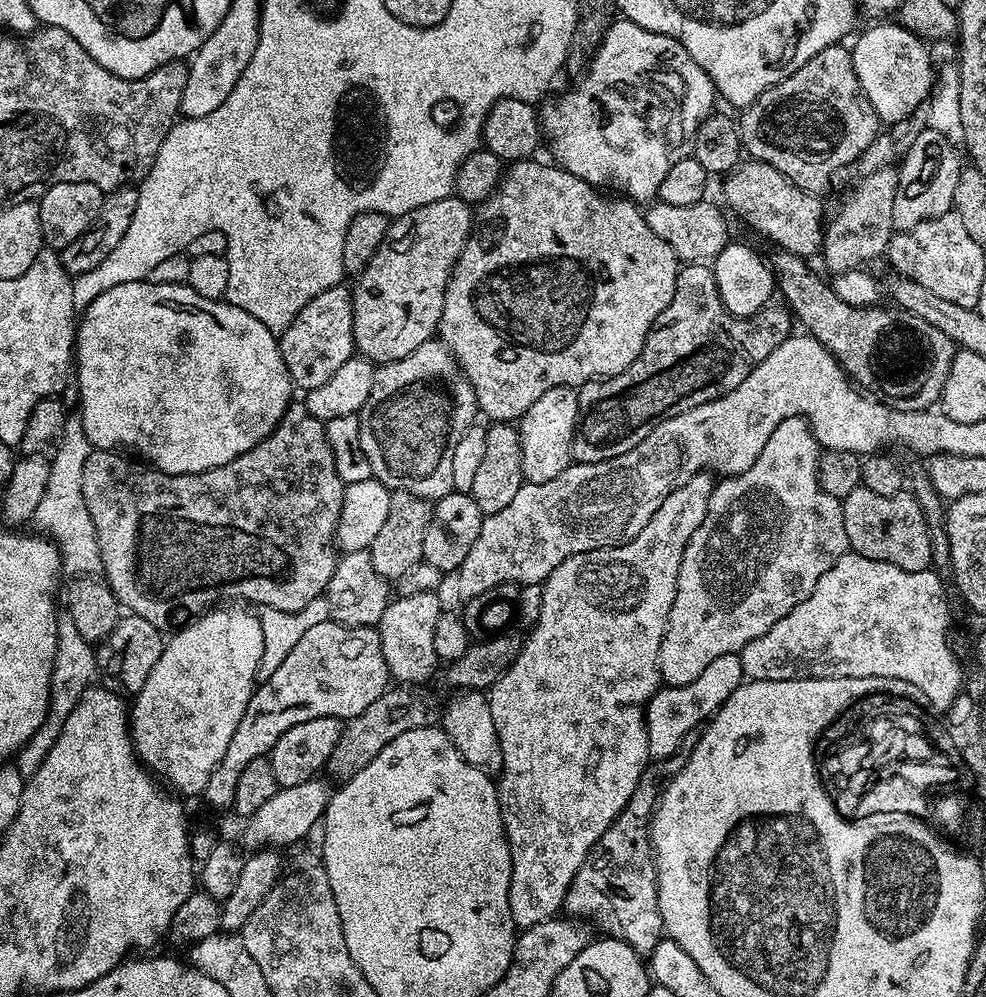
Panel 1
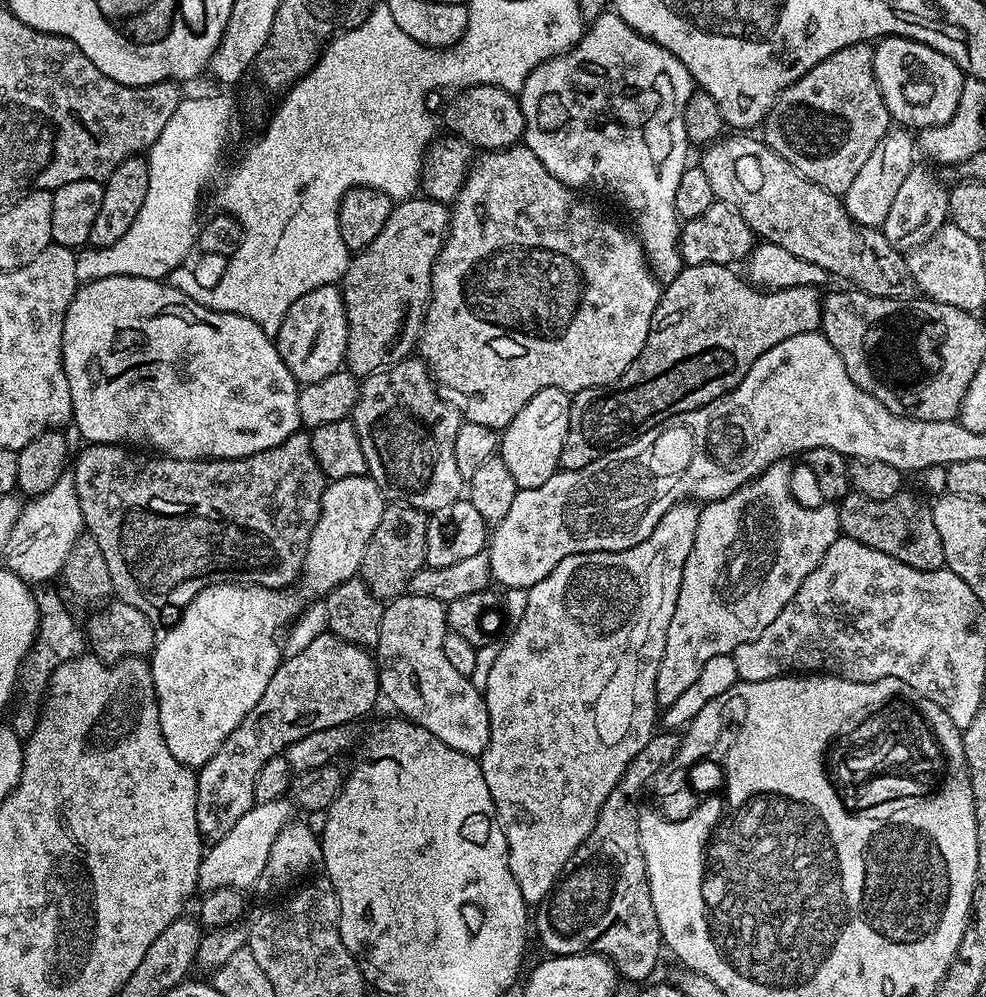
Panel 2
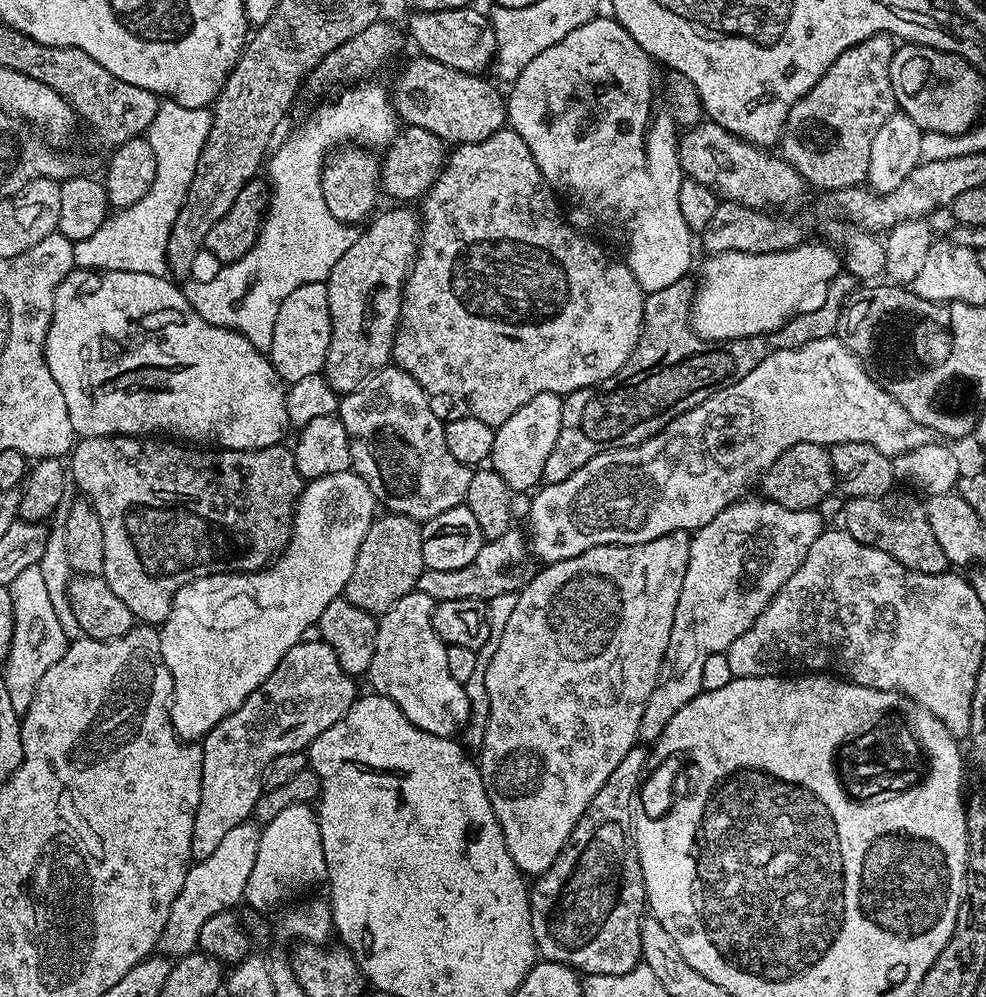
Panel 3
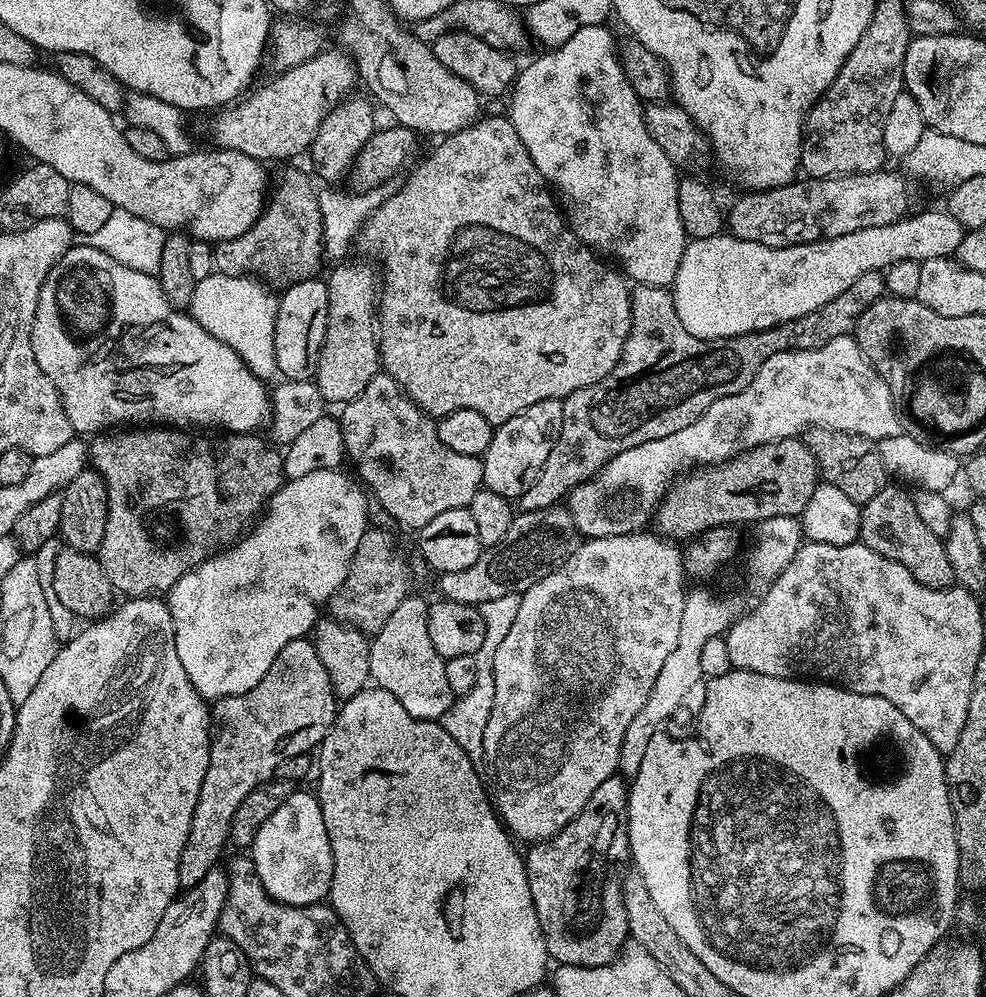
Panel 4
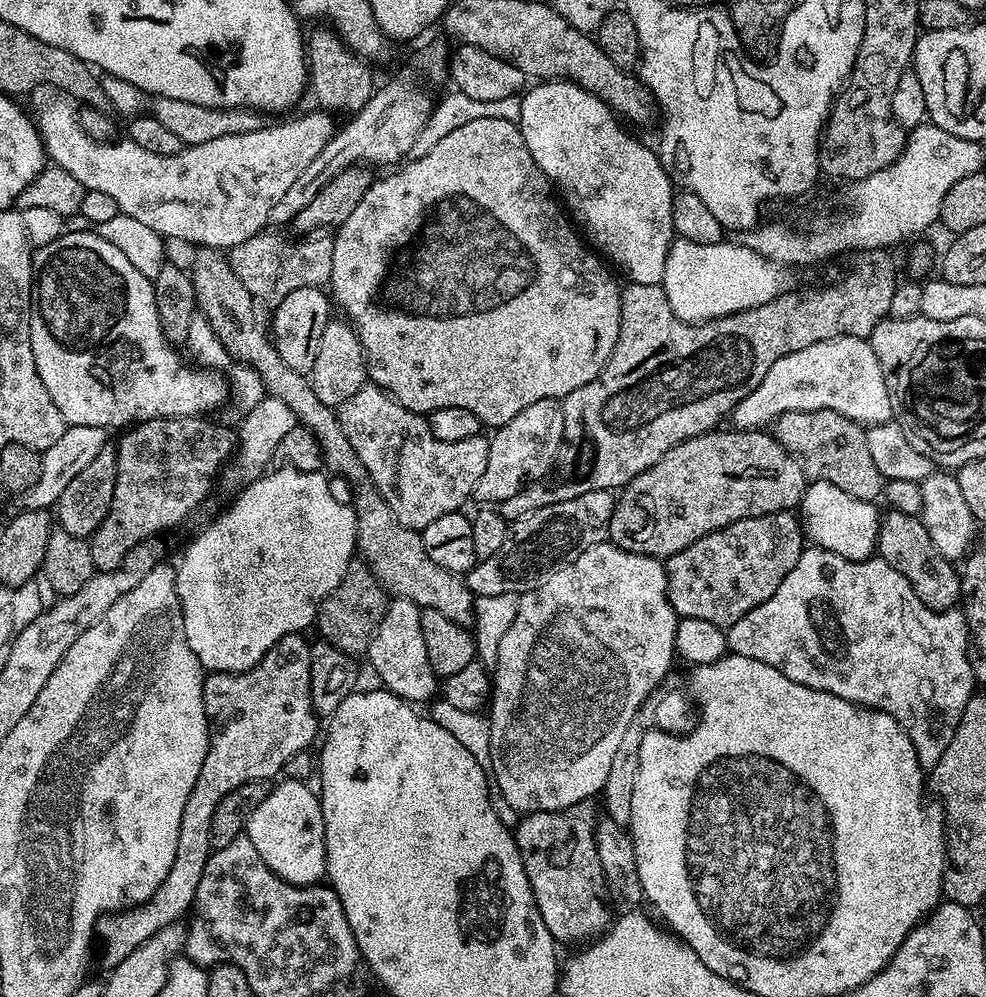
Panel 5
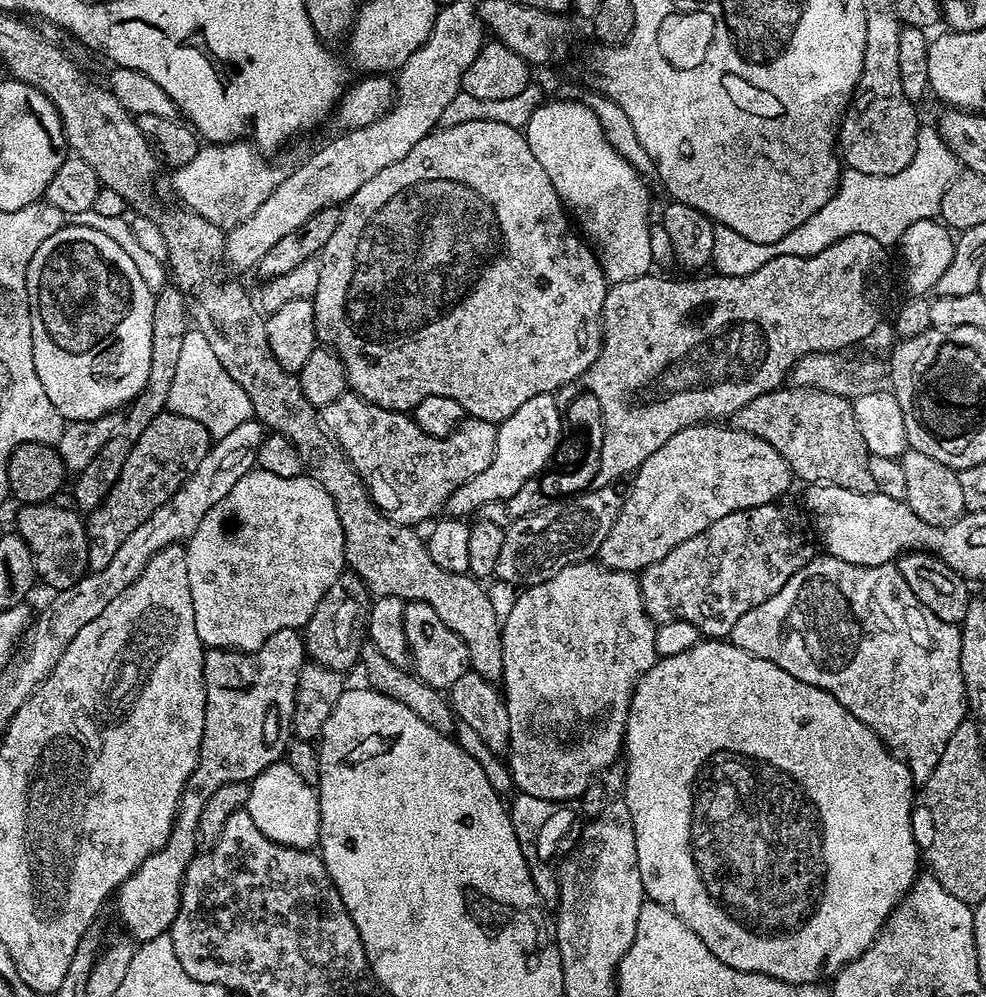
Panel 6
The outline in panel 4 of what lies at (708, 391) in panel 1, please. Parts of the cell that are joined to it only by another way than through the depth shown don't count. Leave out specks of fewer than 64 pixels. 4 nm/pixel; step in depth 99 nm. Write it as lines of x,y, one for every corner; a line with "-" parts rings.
879,271
867,272
850,286
850,290
842,290
838,298
834,298
826,306
814,310
797,320
787,320
785,324
779,324
768,328
764,332
751,332
741,336
731,336
728,340
699,340
689,334
678,322
678,314
674,310
674,298
667,287
658,285
639,284
631,289
632,297
632,325
630,334
622,346
622,354
619,362
614,366
612,373
612,400
605,404
606,410
592,418
583,418
579,411
582,404
582,394
575,392
565,396
562,403
564,417
562,418
562,430
560,437
554,442
550,450
550,458
546,458
546,466
542,466
542,474
534,478
530,490
520,495
518,508
520,512
533,512
534,510
546,510
559,505
567,497
573,488
591,480
597,472
603,468
606,462
610,462
622,450
638,446
642,442
661,440
666,434
674,434
674,430
682,430
682,426
690,426
690,422
697,420
718,398
726,398
730,394
738,394
754,382
754,374
762,370
762,362
779,352
797,352
807,348
821,348
826,342
849,335
855,329
856,319
878,299
885,295
883,275

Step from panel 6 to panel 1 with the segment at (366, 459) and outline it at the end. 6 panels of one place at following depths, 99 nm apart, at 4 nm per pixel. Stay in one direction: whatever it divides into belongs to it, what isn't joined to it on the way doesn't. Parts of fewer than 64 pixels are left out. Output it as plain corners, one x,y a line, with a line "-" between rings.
439,339
422,342
414,354
406,354
406,358
398,362
379,365
374,374
374,386
370,386
370,398
358,415
362,450
366,450
366,458
370,458
375,479
392,492
414,494
433,502
453,491
454,446
458,446
462,434
466,434
468,427
477,419
478,409
476,395
464,377
464,371
452,357
452,351

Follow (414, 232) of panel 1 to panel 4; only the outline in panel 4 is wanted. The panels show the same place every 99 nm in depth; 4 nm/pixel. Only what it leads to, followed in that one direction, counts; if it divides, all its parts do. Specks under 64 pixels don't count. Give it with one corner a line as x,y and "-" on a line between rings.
371,263
340,264
329,276
326,338
318,354
314,382
329,405
349,404
381,371
378,331
378,272

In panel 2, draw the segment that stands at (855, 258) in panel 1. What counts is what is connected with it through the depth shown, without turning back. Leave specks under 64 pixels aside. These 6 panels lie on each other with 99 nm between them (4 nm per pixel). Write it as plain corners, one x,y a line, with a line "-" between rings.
904,130
888,131
882,142
874,146
874,151
870,153
870,158
866,158
862,170
858,170
854,182
850,182
850,190
842,194
844,209
857,224
865,224
867,228
880,228
886,214
890,214
890,202
894,202
902,182
906,182
906,174
910,174
912,165
918,160
917,141
913,137
911,140
907,135
911,136

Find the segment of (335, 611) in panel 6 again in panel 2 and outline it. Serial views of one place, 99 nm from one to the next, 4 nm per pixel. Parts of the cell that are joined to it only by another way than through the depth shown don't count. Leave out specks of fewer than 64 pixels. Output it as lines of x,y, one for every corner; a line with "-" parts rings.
392,502
385,507
382,518
378,518
378,526
374,534
370,534
370,542
366,542
366,554
362,554
358,576
381,602
391,602
405,595
410,578
425,567
428,517
429,513
420,508

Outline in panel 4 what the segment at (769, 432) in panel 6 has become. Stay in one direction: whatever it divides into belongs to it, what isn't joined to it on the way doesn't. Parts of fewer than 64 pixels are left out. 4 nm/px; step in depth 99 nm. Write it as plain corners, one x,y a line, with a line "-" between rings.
809,428
806,443
820,467
821,481
830,486
838,486
838,490
842,490
842,494
846,494
846,498
854,503
863,506
886,486
886,473
882,466
882,454
878,454
876,449
877,441
829,428

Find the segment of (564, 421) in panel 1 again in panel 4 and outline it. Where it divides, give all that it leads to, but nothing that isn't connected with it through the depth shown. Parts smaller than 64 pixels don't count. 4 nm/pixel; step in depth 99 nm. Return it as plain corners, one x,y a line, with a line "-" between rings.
543,400
534,402
534,406
526,406
514,418
505,424
495,425
490,446
484,461
483,487
494,490
494,494
502,494
506,499
516,502
520,495
530,490
534,478
542,474
542,466
546,466
546,458
550,458
550,450
560,437
564,406
559,400

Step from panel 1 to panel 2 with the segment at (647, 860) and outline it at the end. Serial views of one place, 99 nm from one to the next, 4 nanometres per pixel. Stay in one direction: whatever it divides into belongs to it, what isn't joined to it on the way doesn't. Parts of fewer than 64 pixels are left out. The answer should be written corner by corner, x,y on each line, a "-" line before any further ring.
672,730
657,731
642,746
639,754
632,759
630,766
622,774
618,786
610,790
610,798
602,802
596,824
590,830
588,837
574,850
570,862
566,862
563,874
552,888
551,894
540,901
536,912
536,932
545,953
554,956
573,956
583,952
595,952
612,961
617,973
628,980
647,981
662,953
662,941
658,918
654,914
654,902
650,898
648,871
640,845
638,818
642,811
642,801
645,799
644,787
653,783
657,772
665,767
667,761
680,748
681,737

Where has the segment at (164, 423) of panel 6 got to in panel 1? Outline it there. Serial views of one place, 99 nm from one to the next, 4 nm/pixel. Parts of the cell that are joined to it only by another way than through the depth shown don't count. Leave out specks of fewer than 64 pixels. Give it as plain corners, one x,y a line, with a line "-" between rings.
293,402
288,405
286,414
282,414
278,426
270,435
262,442
258,442
258,446
246,450
246,454
226,462
226,466
181,476
171,476
143,463
131,464
124,457
127,455
116,450
94,450
90,458
86,458
86,467
82,470
82,498
86,498
86,510
90,510
94,530
98,534
98,550
104,563
103,575
121,605
131,615
146,618
146,622
150,622
155,628
167,630
172,624
172,619
179,612
199,614
207,612
209,608
221,602
247,602
249,605
256,604
252,606
260,608
297,612
310,606
314,598
325,595
338,559
338,548
334,541
346,486
342,478
338,478
338,470
334,470
334,454
330,454
330,444
326,442
324,426
325,421
314,418
314,414
306,410
303,402

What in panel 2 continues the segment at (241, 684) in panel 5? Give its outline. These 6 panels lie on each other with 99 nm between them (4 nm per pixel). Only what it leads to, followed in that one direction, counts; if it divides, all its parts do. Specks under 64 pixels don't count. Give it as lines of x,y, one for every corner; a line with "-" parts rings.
329,631
314,638
306,650
298,650
298,654
281,659
274,678
270,678
262,698
258,698
258,706
254,706
254,710
242,718
230,738
218,746
218,754
214,754
214,758
207,760
196,772
196,817
201,840
215,842
225,838
240,821
242,814
246,814
256,804
254,778
258,778
258,770
262,770
265,762
281,755
290,745
298,742
298,738
306,738
306,734
351,725
351,720
366,715
375,706
379,696
380,683
373,653
333,636

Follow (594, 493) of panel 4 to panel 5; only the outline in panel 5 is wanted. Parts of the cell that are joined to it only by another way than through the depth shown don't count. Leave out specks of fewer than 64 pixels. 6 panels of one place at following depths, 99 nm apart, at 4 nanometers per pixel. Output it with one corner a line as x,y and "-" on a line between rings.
839,336
838,338
830,338
824,342
814,342
814,346
806,346
806,350
794,350
794,354
786,354
786,358
778,358
774,362
774,366
770,366
770,370
766,370
766,378
762,378
762,382
758,382
758,386
754,390
750,390
750,394
746,394
746,398
742,398
742,402
738,402
738,406
734,406
734,410
730,413
731,427
736,430
764,430
782,414
787,412
809,412
810,410
834,410
838,414
842,414
846,418
865,426
886,424
893,419
890,394
886,386
886,378
882,374
882,366
874,354
871,343
865,337

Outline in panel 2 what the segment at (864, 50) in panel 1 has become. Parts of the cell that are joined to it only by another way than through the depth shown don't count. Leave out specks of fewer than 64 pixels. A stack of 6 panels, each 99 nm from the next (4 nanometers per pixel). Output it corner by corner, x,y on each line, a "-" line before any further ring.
885,36
875,45
874,74
882,90
886,110
897,125
908,130
919,130
950,122
958,110
958,98
962,98
962,86
966,79
963,70
956,67
955,62
946,54
917,40
909,40
906,36

